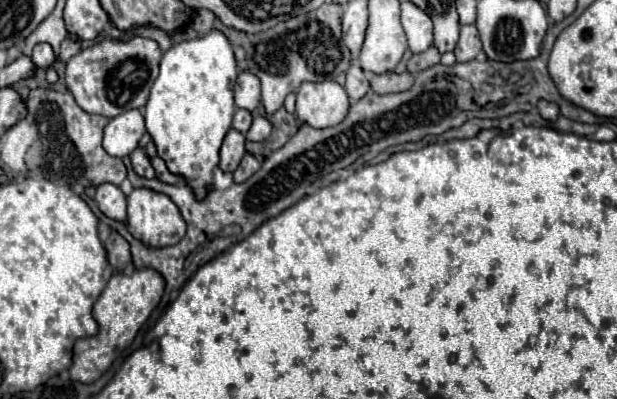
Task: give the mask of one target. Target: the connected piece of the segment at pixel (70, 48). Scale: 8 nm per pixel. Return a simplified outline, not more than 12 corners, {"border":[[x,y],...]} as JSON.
{"border":[[77,35],[61,43],[59,59],[67,61],[81,49]]}

